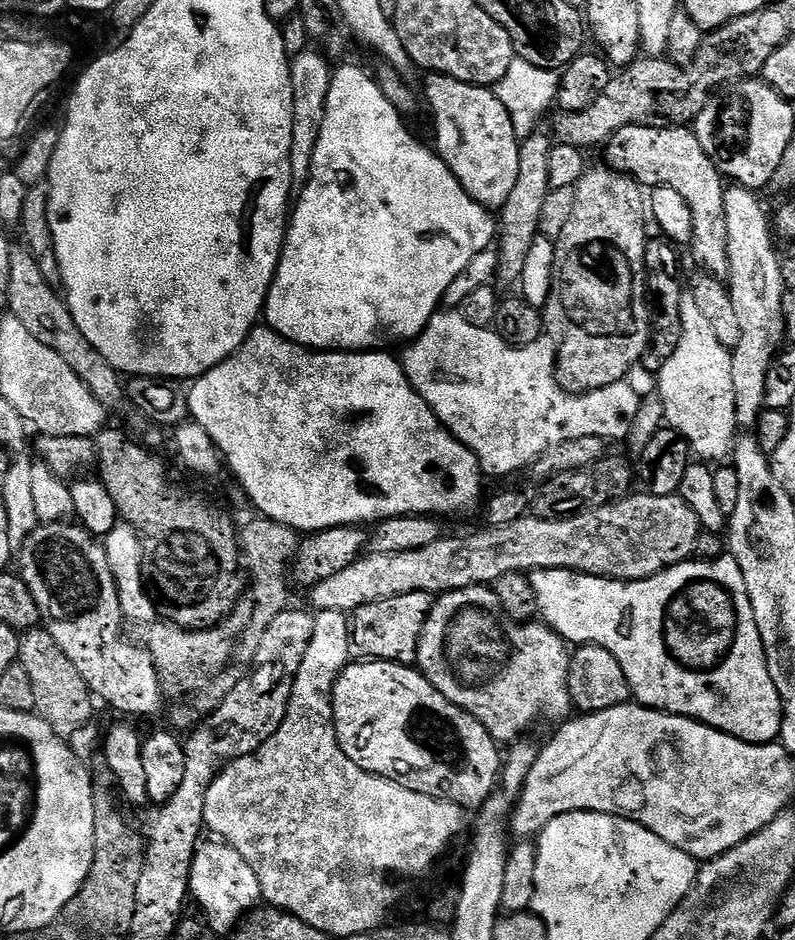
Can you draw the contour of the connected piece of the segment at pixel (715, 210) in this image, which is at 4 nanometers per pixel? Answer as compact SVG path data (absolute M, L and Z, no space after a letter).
M626 126L612 135L606 144L608 150L607 167L616 172L631 176L642 186L653 188L673 188L686 198L698 226L692 235L691 251L700 252L709 244L714 251L725 251L723 235L716 234L708 240L704 233L704 224L719 229L724 223L725 177L716 168L716 161L702 150L695 131L691 127L682 128L647 128L646 126Z

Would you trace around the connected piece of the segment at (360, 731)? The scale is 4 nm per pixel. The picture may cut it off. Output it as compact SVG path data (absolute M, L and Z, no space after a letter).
M367 658L348 663L340 671L332 691L332 713L342 754L370 774L398 782L398 786L406 786L406 790L426 794L435 800L449 800L465 810L483 808L492 793L497 791L502 752L496 739L482 722L478 722L478 718L466 714L466 710L454 706L446 694L434 690L419 667Z

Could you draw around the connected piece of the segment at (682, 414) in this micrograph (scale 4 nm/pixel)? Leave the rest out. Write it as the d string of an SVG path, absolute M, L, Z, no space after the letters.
M690 294L680 303L680 337L674 354L661 366L658 399L664 407L667 427L681 432L701 461L724 462L731 457L738 439L734 378L730 378L732 354L718 342L710 322Z

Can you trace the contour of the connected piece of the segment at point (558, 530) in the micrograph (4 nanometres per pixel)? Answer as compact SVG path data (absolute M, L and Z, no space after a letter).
M629 494L623 498L617 499L615 502L609 502L604 504L601 508L595 508L594 510L590 510L589 512L580 512L576 516L565 516L563 520L543 520L542 518L538 518L537 516L533 516L531 514L527 516L523 516L521 520L518 522L510 522L510 526L502 526L501 528L490 528L485 527L483 529L484 532L476 532L473 536L456 536L453 540L448 540L449 538L442 538L438 542L434 542L431 546L426 546L423 550L410 550L409 552L403 552L402 554L386 554L385 552L373 551L369 554L364 554L360 557L359 560L356 560L352 565L346 567L346 569L339 571L338 574L332 575L331 578L326 578L326 582L318 582L315 588L311 589L310 596L312 596L312 604L316 607L315 611L317 613L321 612L342 612L345 614L354 614L359 608L362 606L366 606L367 604L373 604L374 602L378 602L379 600L385 600L386 598L394 598L395 596L401 596L402 594L414 594L415 592L430 592L433 594L443 594L446 592L453 592L454 590L462 590L463 588L474 588L477 586L492 586L495 585L495 582L498 578L502 578L502 574L510 574L511 572L522 572L525 574L531 574L537 572L538 570L558 570L559 568L568 568L571 572L585 572L588 576L601 576L602 578L606 578L607 580L645 580L646 578L650 578L654 574L658 574L659 572L664 572L667 568L673 568L676 564L683 564L685 560L693 559L696 556L696 545L699 544L700 538L702 535L702 529L700 527L700 523L698 522L698 514L694 514L694 510L690 510L690 506L686 506L686 502L680 495L675 496L654 496L651 494L643 494L644 496L635 496L635 494Z

